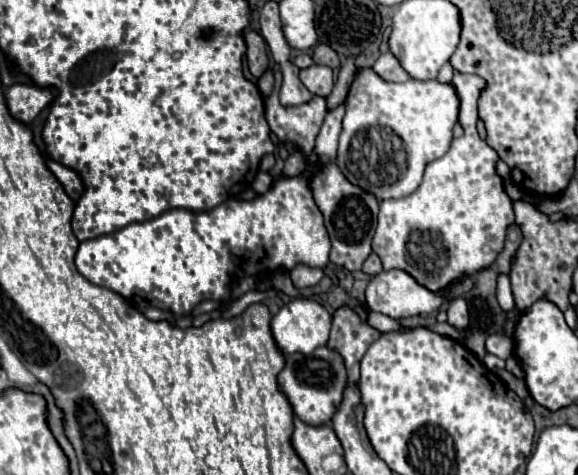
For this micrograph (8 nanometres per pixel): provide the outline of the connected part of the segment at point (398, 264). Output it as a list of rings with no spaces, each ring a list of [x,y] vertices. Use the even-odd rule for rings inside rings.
[[[454,73],[452,85],[458,89],[460,97],[460,125],[464,127],[464,137],[454,139],[448,153],[426,167],[422,185],[408,197],[384,199],[380,203],[378,227],[374,235],[374,253],[382,259],[386,269],[406,269],[420,285],[426,285],[430,291],[446,287],[450,281],[458,281],[466,273],[478,273],[494,263],[498,253],[504,247],[504,235],[508,225],[514,223],[512,201],[504,191],[502,179],[496,175],[498,153],[480,139],[476,124],[478,121],[478,99],[486,89],[486,82],[474,74]]]

